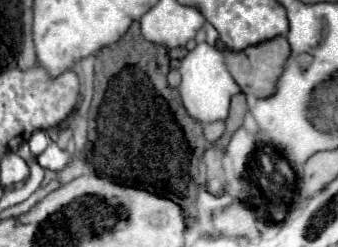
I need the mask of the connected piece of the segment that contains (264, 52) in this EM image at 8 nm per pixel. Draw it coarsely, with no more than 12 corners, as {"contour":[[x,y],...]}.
{"contour":[[285,37],[233,53],[229,73],[245,95],[267,99],[291,55]]}

